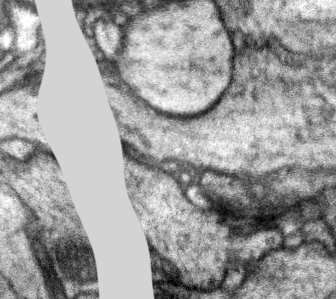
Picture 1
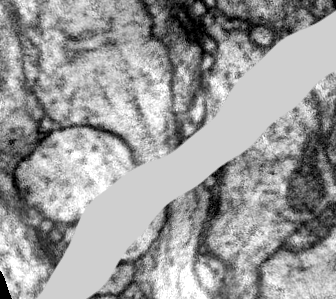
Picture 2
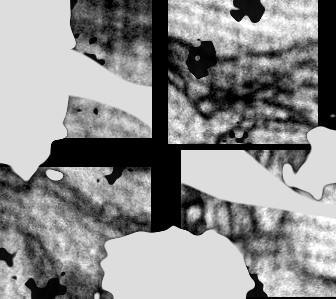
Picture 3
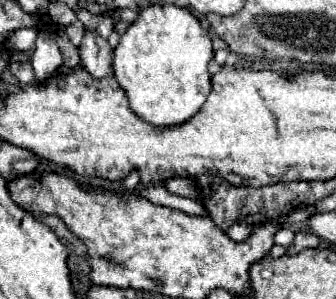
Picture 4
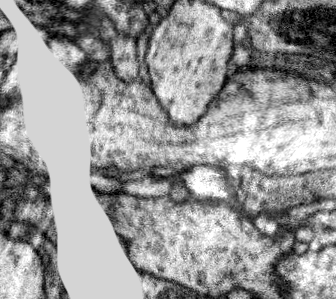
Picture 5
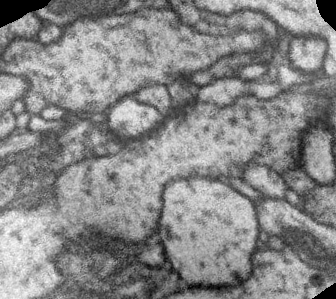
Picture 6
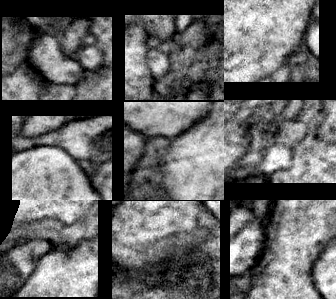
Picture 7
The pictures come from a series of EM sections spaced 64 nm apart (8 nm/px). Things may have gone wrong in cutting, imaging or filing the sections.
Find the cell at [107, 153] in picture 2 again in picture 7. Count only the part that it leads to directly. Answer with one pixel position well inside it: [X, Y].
[43, 199]

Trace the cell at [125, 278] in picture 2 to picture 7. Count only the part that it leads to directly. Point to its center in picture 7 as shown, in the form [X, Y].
[39, 121]

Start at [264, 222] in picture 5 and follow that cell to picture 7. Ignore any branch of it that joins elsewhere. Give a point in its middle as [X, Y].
[182, 19]

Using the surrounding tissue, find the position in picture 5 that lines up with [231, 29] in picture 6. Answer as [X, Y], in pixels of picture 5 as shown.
[31, 234]

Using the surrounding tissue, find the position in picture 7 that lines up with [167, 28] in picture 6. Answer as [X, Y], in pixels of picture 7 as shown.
[67, 261]

